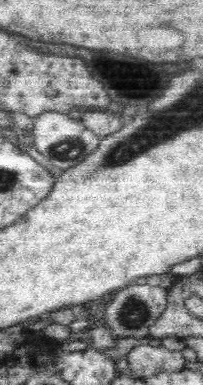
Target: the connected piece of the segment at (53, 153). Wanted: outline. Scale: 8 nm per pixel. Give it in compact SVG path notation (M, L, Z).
M44 112L33 120L30 131L33 137L33 146L50 161L58 171L71 169L86 159L99 144L100 137L90 131L79 119L74 119L68 114L60 112Z

